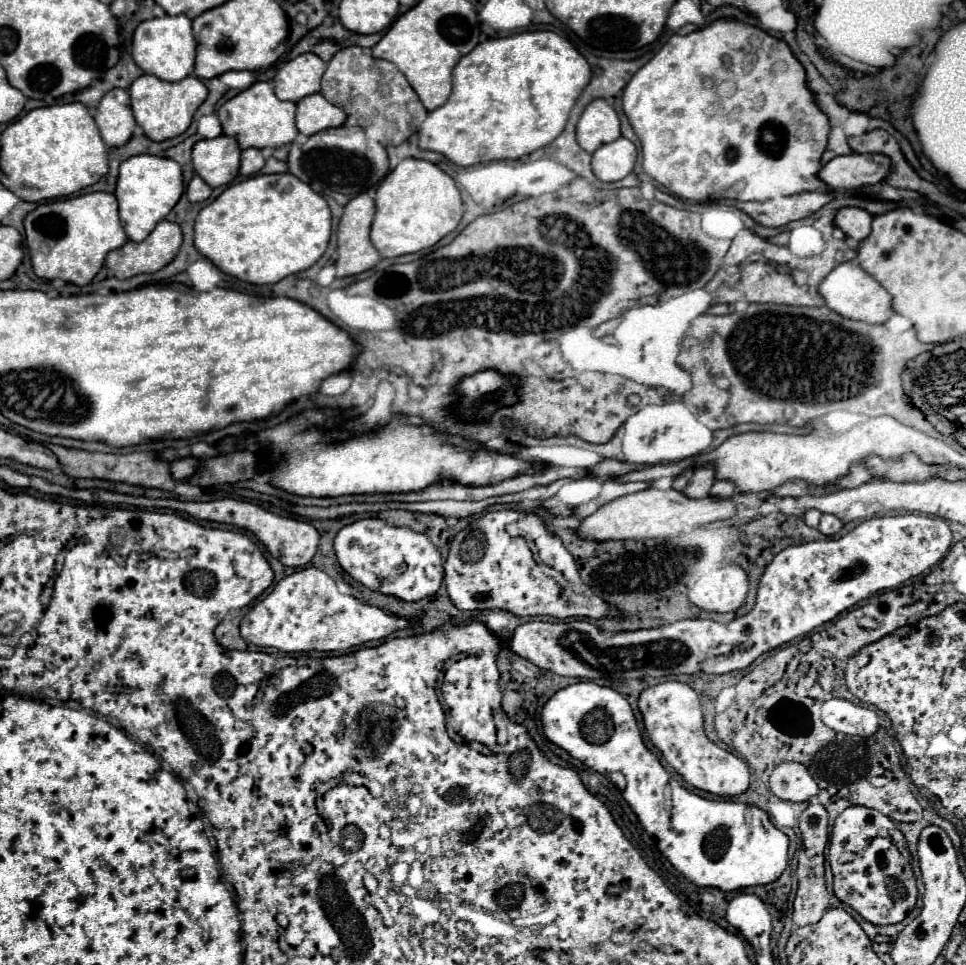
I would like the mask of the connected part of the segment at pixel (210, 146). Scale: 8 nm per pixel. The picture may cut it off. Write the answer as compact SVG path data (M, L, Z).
M224 134L212 140L200 140L192 148L192 164L208 186L226 186L240 172L240 146Z

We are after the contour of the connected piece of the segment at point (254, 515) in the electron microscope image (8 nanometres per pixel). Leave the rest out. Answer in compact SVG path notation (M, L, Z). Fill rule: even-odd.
M122 494L118 504L130 504L130 506L138 506L138 508L168 508L168 510L184 512L184 514L196 518L196 520L236 524L238 528L246 528L246 530L254 532L258 536L258 540L270 550L270 554L274 558L278 558L284 566L290 566L290 568L306 566L314 558L316 548L318 548L318 540L320 540L318 530L310 522L306 522L306 520L284 518L284 516L278 516L278 514L272 514L272 512L264 510L258 504L244 502L244 500L234 500L234 498L222 498L222 500L212 500L212 502L182 502L182 500L174 500L174 498L154 500L154 498L142 498L142 496Z

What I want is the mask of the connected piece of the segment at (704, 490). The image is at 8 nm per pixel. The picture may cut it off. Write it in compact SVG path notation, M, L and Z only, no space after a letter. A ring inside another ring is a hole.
M708 464L708 468L692 468L688 486L684 488L684 494L690 498L702 498L708 496L712 484L714 484L714 476L716 472L712 472L712 464Z

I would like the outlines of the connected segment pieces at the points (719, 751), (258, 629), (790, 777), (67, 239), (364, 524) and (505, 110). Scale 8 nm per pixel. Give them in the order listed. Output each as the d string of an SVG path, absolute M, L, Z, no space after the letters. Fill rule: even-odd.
M668 680L642 690L638 698L638 710L642 712L644 728L648 732L650 742L660 750L666 762L684 778L684 782L714 796L740 796L748 790L750 772L746 762L706 738L702 726L700 698L688 684Z
M306 568L280 580L274 590L244 616L240 632L246 642L256 646L272 646L284 652L330 652L380 640L380 636L388 636L408 624L404 618L396 618L382 608L362 604L354 596L342 594L336 582L322 570Z
M784 762L774 768L770 776L770 790L780 800L808 802L818 794L818 784L806 770L796 762Z
M90 192L66 200L52 200L44 202L38 208L34 208L26 220L24 220L25 243L29 257L32 258L32 268L38 278L54 280L60 278L64 282L72 282L76 286L86 286L92 282L92 278L100 272L104 258L108 252L120 248L126 244L128 236L118 220L118 200L113 193Z
M364 518L344 526L334 538L336 558L344 572L370 590L416 602L432 596L444 578L442 554L426 534L406 526L390 526L380 518Z
M536 30L536 31L525 31L522 34L516 34L516 36L506 36L506 38L490 38L482 44L478 44L470 54L462 56L460 62L456 64L454 68L454 88L452 88L452 94L448 98L448 102L440 108L436 108L434 112L428 114L428 118L422 122L420 126L420 132L418 132L418 146L424 148L424 150L434 150L434 152L440 152L444 154L450 162L458 164L458 166L474 166L474 164L482 164L482 162L490 162L490 160L516 160L520 156L526 156L526 154L532 154L534 150L550 144L566 126L568 122L568 116L570 116L570 110L572 106L576 104L578 96L582 94L584 86L590 82L590 76L592 76L592 70L590 70L590 64L586 62L586 58L562 36L554 34L552 31L547 30ZM486 64L488 70L482 72L480 66Z

